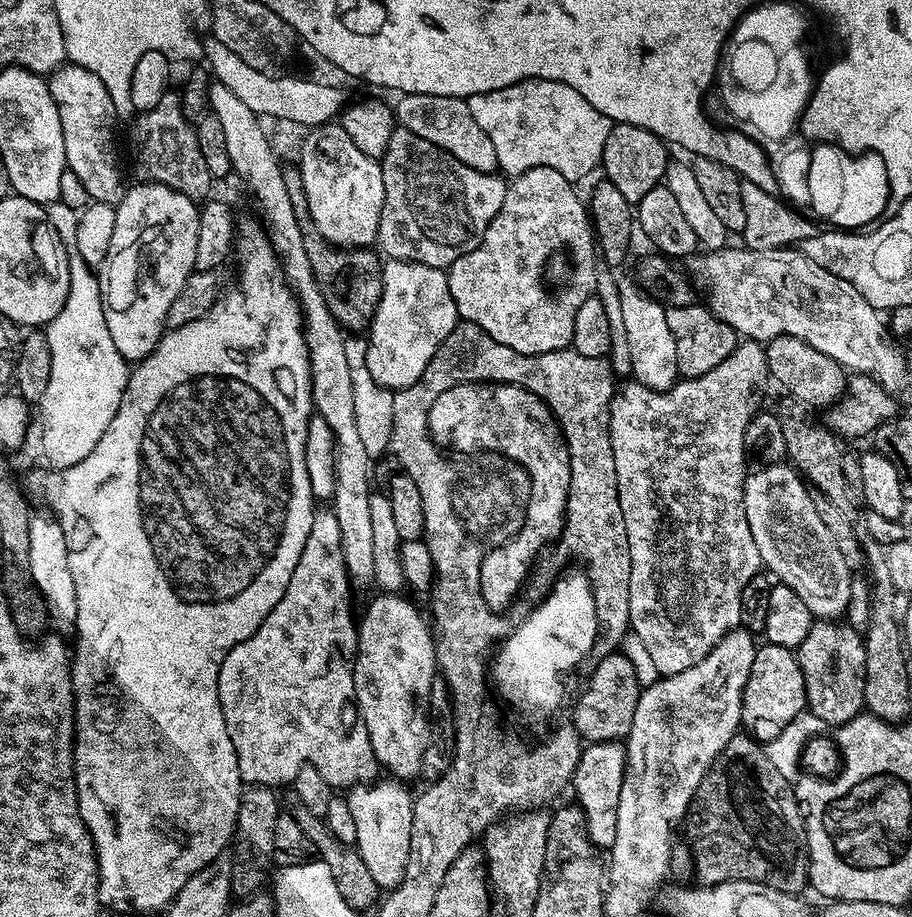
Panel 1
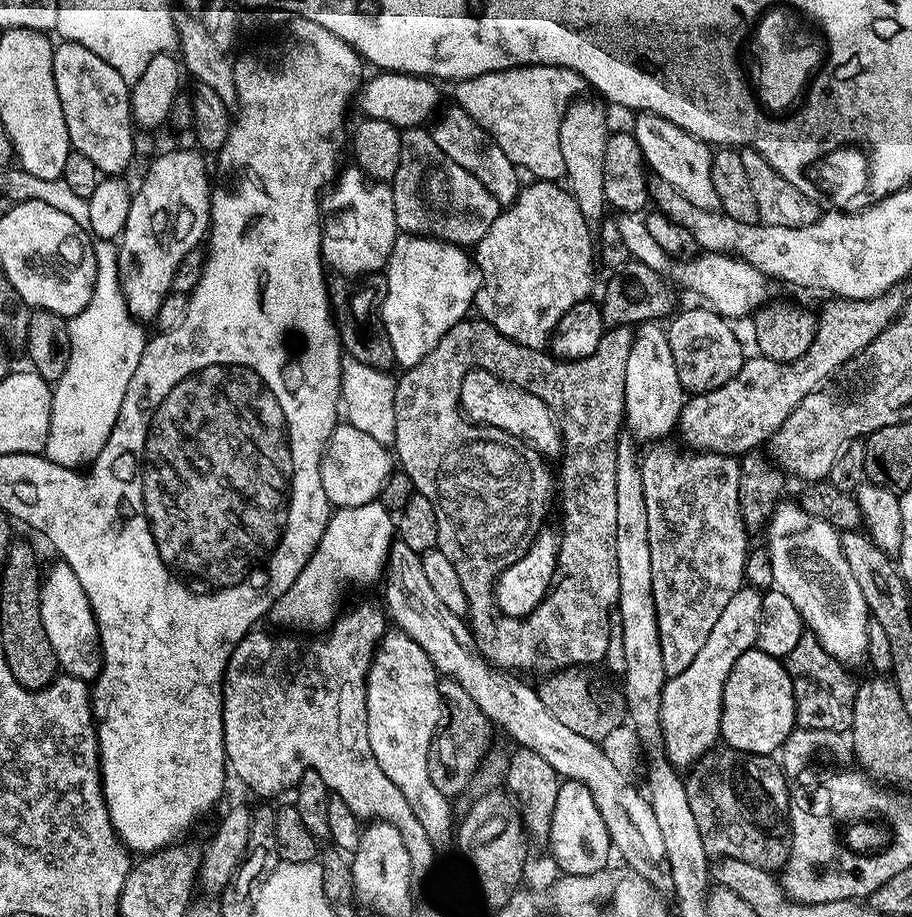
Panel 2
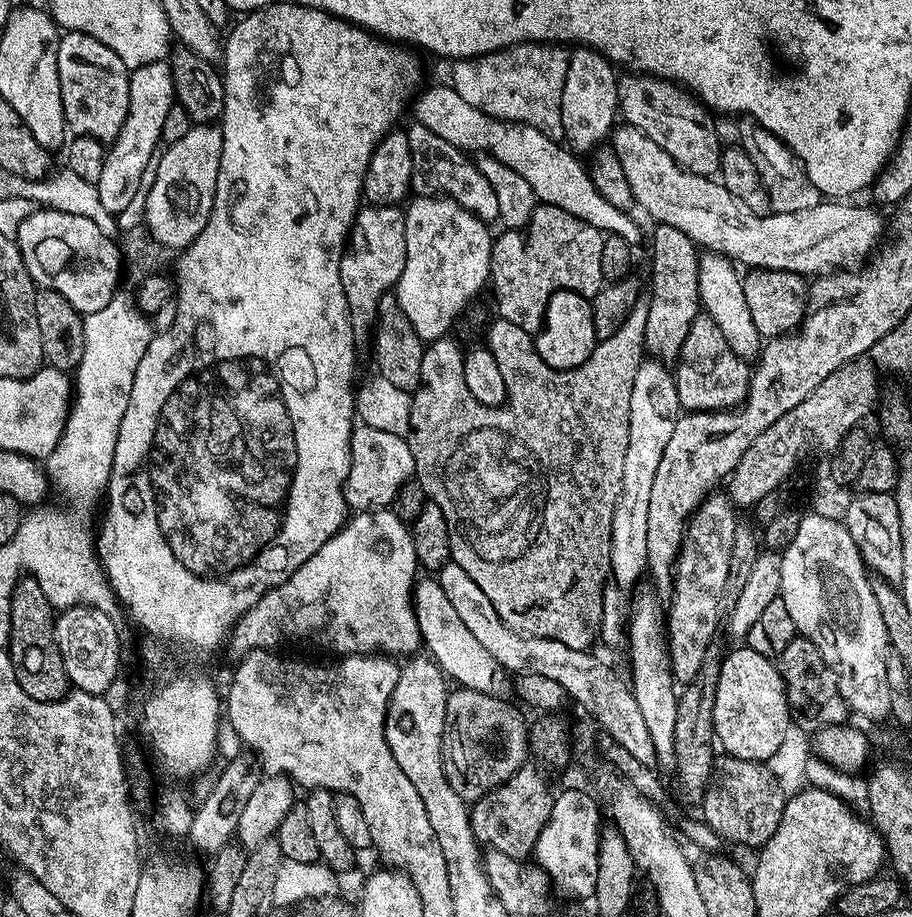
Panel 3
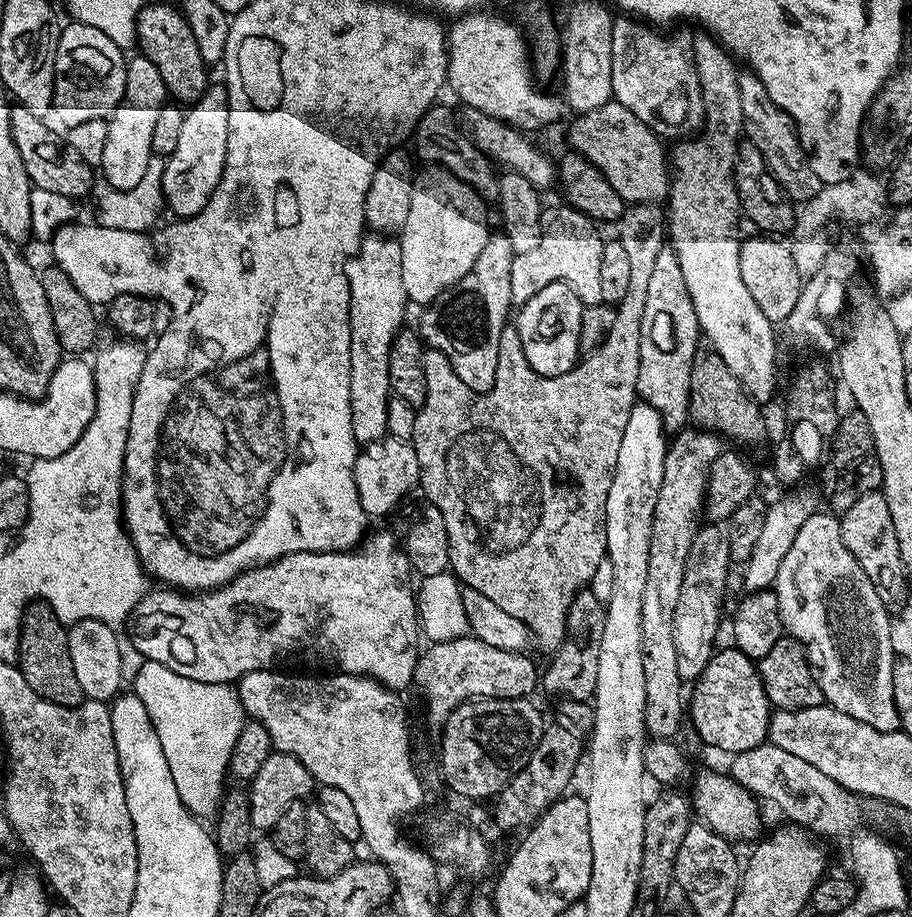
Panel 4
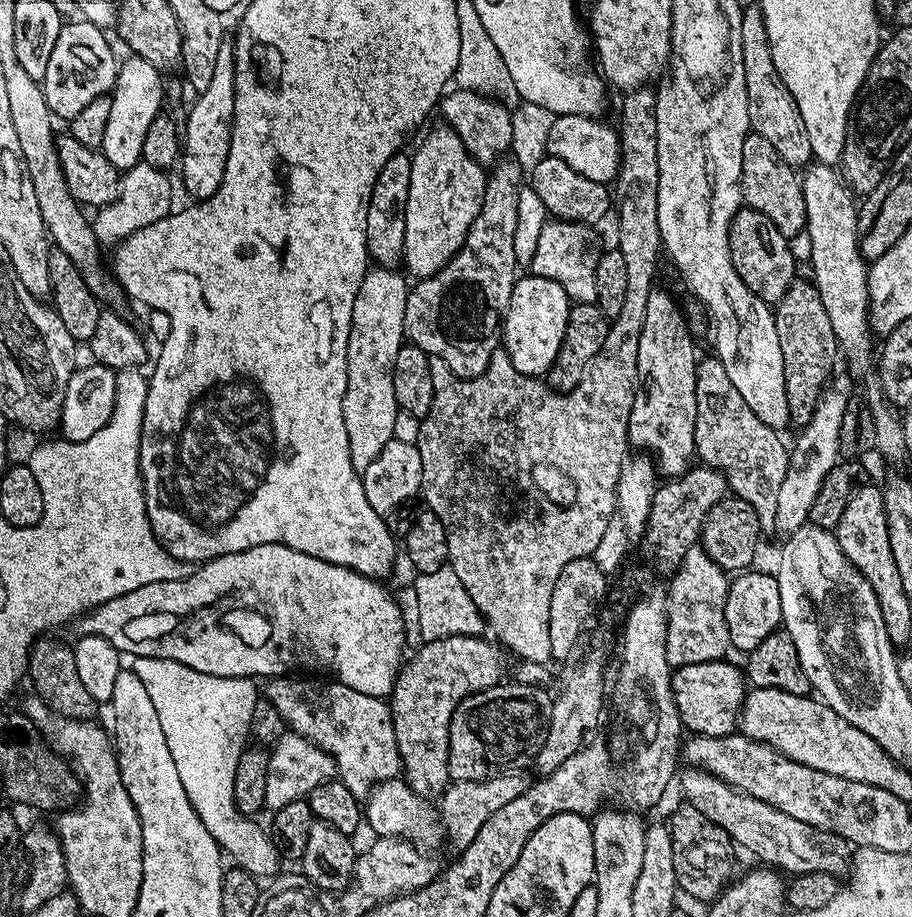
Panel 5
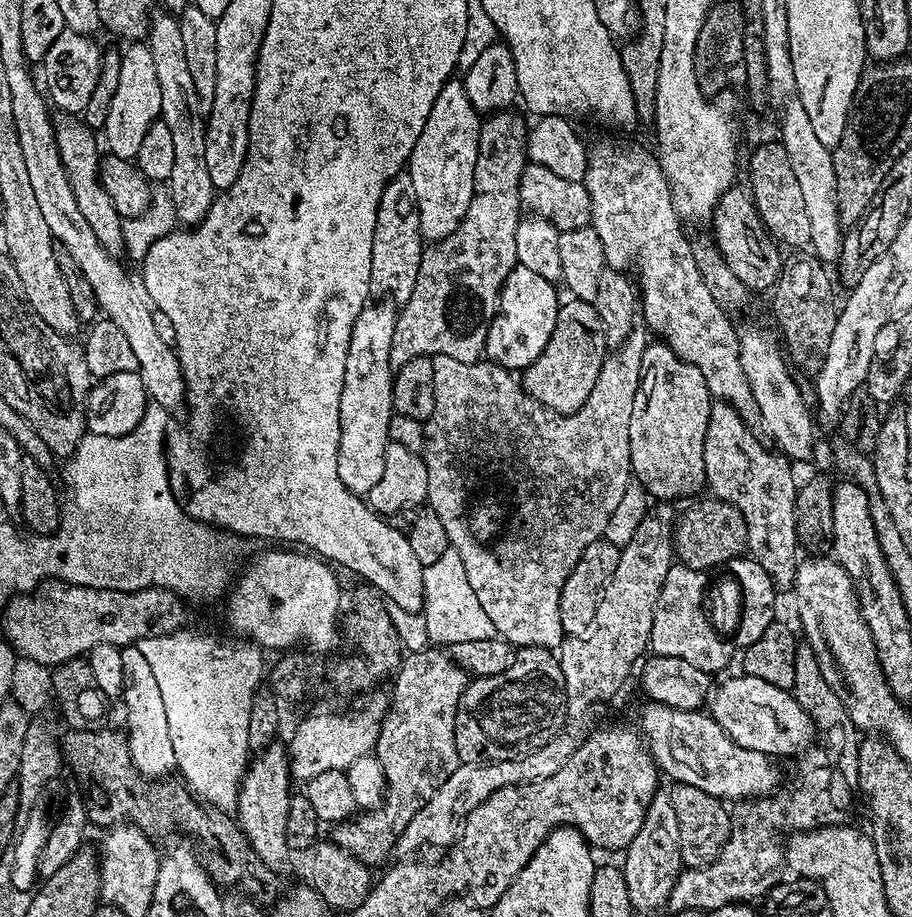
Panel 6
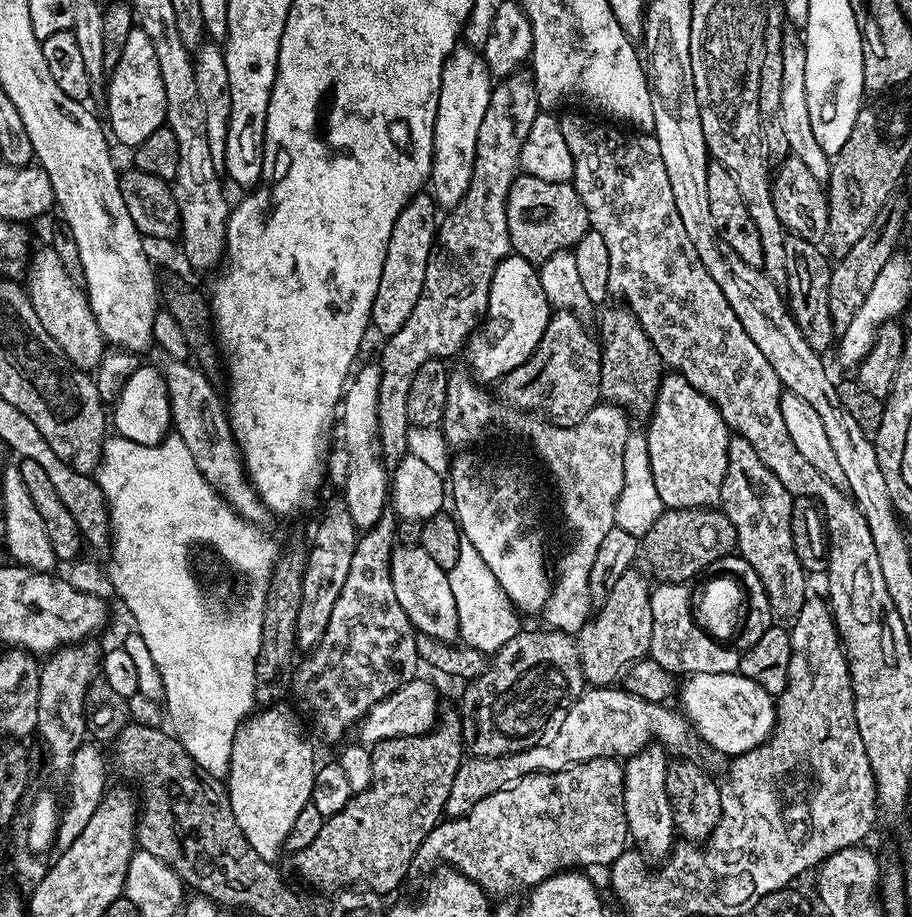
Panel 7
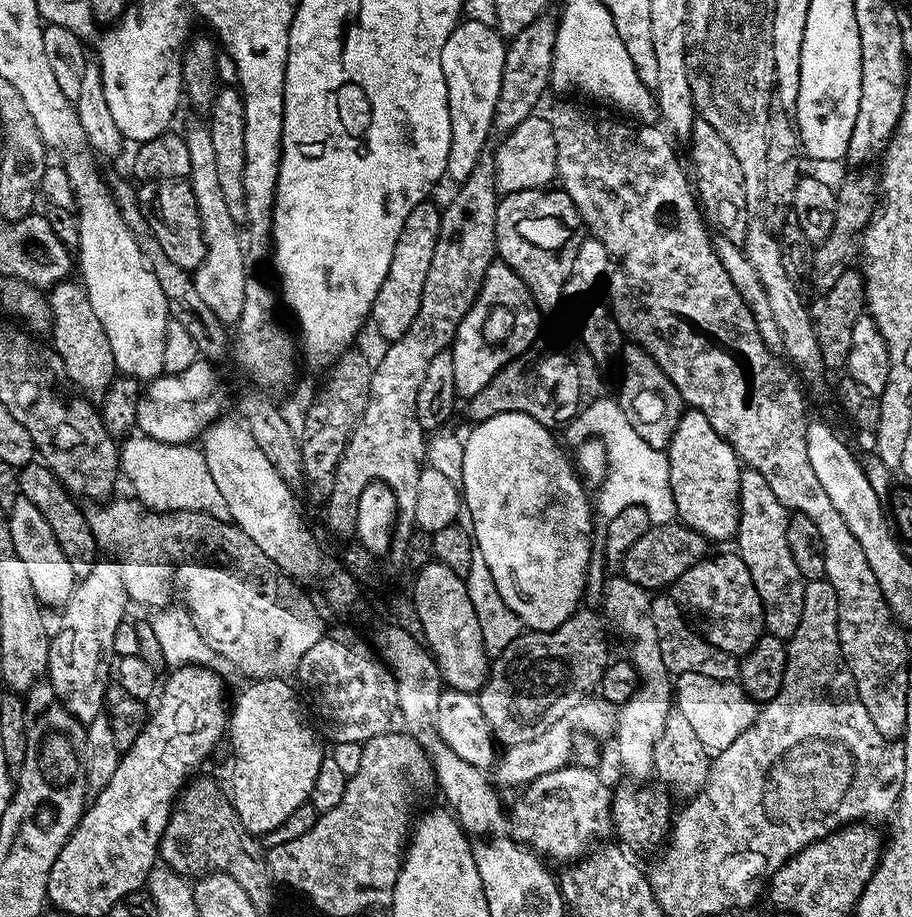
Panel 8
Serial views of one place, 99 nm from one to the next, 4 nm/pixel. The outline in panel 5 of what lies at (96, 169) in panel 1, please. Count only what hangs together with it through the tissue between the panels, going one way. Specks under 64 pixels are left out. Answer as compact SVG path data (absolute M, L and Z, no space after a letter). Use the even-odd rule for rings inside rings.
M70 20L61 25L51 50L42 81L44 97L53 117L71 121L92 100L107 95L119 79L119 61L103 29L85 20Z

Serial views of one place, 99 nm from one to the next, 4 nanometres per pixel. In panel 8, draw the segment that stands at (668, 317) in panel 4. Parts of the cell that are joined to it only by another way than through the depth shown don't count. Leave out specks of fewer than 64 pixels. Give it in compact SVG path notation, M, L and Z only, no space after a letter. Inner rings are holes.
M685 411L666 449L669 484L679 523L692 528L709 542L731 541L740 521L740 473L736 451L710 426L706 414Z

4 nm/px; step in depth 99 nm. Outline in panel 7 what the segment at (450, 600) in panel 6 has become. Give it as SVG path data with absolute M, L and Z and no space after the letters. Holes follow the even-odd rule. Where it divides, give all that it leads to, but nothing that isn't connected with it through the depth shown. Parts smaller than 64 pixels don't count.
M461 537L455 564L447 573L451 594L455 600L459 639L487 656L499 652L510 638L514 638L521 631L519 613L468 539Z

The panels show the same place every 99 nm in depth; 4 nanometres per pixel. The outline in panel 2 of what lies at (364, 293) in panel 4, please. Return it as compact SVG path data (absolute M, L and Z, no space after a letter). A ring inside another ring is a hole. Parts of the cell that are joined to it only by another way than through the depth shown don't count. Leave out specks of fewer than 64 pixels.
M349 166L343 172L344 169L323 193L318 204L321 213L336 212L333 216L323 217L320 255L331 271L333 268L344 276L383 273L388 267L388 259L392 257L398 235L394 194L387 183L367 179L355 166Z

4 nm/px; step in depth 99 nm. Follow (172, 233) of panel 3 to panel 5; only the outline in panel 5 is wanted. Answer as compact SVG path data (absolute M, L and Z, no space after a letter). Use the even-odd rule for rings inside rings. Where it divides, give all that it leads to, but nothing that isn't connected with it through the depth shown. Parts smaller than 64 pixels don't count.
M225 46L218 54L218 66L210 86L199 93L192 105L186 124L186 143L182 148L182 169L184 168L184 188L196 202L209 200L222 186L226 170L226 158L230 154L232 141L232 119L235 112L234 70L236 58L231 47Z

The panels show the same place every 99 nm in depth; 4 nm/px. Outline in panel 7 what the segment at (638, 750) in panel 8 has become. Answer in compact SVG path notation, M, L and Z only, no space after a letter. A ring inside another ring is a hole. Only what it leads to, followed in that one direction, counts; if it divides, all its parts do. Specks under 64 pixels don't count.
M649 742L633 756L627 757L622 764L628 835L640 855L649 861L663 862L667 860L678 836L674 814L670 810L670 798L666 798L666 770L669 763L670 756L664 746Z

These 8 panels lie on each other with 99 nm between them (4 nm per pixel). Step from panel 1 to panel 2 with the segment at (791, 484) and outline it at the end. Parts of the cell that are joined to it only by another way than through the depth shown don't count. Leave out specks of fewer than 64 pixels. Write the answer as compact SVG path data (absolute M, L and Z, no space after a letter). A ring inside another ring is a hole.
M777 503L771 519L766 525L768 541L766 547L773 564L773 582L775 591L786 594L794 606L798 606L798 614L804 619L807 631L816 635L823 642L824 649L836 657L841 664L865 663L868 656L868 624L870 613L866 606L866 598L862 598L862 590L846 563L846 554L842 554L840 532L821 517L808 514L799 503Z

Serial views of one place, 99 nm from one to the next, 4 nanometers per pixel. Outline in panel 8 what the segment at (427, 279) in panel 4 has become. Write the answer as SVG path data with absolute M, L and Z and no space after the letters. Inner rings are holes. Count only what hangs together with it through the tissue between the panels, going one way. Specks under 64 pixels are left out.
M465 19L456 25L455 30L450 34L450 38L446 38L446 46L442 46L442 74L446 78L446 90L448 91L448 109L450 110L450 158L448 159L447 179L455 182L463 182L466 178L470 178L470 170L474 170L474 166L478 162L480 156L485 155L486 148L484 143L488 140L488 131L493 131L494 121L496 118L496 103L498 102L498 90L502 86L502 66L504 65L504 49L506 47L505 39L496 31L491 24L483 24L482 22L474 22Z

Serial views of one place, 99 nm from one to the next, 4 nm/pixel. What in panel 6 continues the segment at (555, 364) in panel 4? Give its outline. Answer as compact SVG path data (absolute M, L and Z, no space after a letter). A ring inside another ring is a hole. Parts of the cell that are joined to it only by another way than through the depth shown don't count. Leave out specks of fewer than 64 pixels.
M521 264L510 270L500 291L500 307L486 338L487 359L509 370L523 370L536 361L538 354L546 350L550 334L554 334L554 322L562 303L561 297L556 297L556 287L553 281L542 278L542 274L534 270L526 270Z

